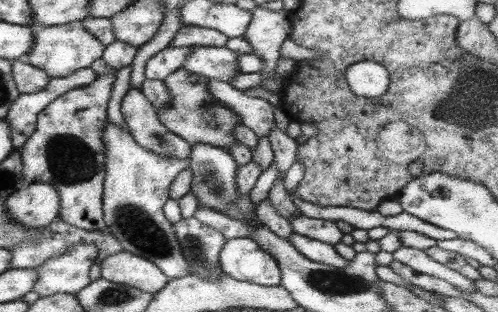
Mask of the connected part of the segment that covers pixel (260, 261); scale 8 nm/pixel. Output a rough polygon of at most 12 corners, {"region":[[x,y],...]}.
{"region":[[250,238],[225,241],[218,260],[234,280],[279,285],[277,263]]}

